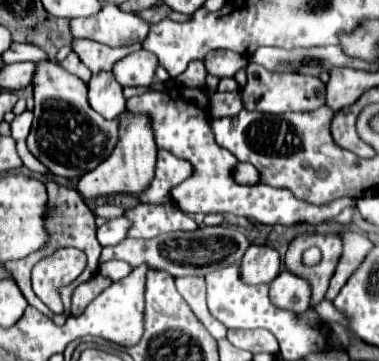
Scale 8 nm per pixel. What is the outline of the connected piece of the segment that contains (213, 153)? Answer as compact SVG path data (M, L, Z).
M170 86L166 90L150 90L148 94L134 96L128 100L128 110L138 114L148 114L152 118L152 128L156 136L158 148L166 148L178 158L188 160L194 166L194 174L184 180L180 186L172 190L172 200L180 206L186 214L234 214L244 216L262 224L320 224L338 216L344 208L354 206L356 200L352 198L338 198L328 206L312 206L304 200L296 200L294 194L286 188L272 188L266 184L258 186L242 186L234 180L234 168L238 158L232 156L226 148L218 146L214 134L208 126L208 92L204 88L186 88L186 86Z

